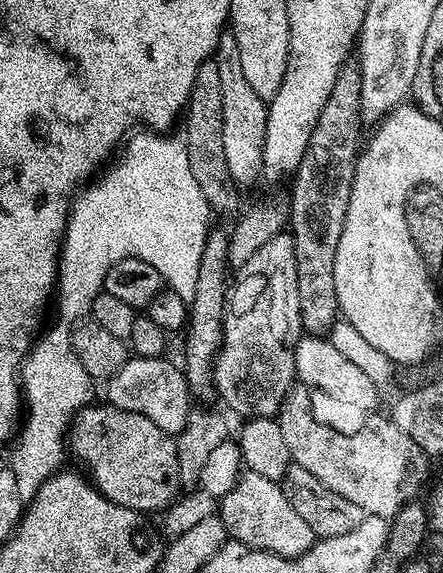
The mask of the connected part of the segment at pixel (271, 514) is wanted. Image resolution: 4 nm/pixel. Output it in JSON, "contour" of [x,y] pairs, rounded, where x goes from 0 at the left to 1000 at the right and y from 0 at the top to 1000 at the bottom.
{"contour":[[[560,822],[546,824],[530,850],[497,869],[494,901],[524,942],[546,944],[569,958],[591,958],[596,965],[679,972],[711,942],[702,920],[693,920],[693,911],[659,888],[657,878],[648,878],[648,864],[639,864],[632,845]]]}

